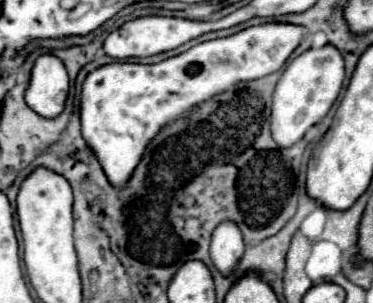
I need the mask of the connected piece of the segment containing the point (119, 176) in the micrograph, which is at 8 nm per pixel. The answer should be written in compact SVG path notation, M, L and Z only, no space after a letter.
M264 23L264 25L248 27L224 39L204 41L200 45L194 45L186 53L180 53L156 65L110 63L92 71L82 85L82 97L80 97L80 119L84 121L82 137L86 145L92 149L92 153L96 155L98 163L102 165L108 183L118 189L126 187L130 175L134 173L134 167L138 167L138 163L142 161L146 145L154 139L154 135L158 135L158 131L162 131L162 127L174 123L176 119L186 119L186 115L190 115L190 111L194 111L198 103L204 103L206 99L212 99L222 91L230 91L242 81L254 81L274 71L280 71L286 59L290 57L290 53L300 45L302 37L304 37L304 27L300 25Z

